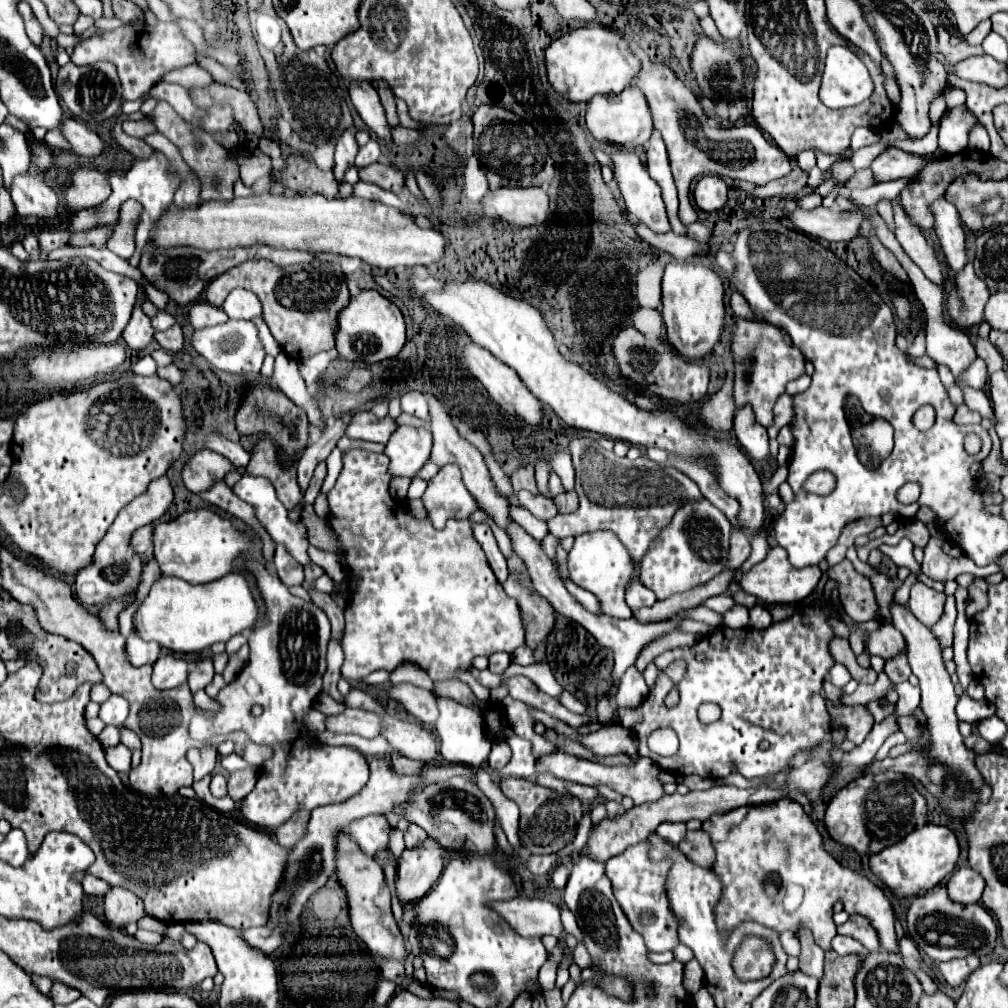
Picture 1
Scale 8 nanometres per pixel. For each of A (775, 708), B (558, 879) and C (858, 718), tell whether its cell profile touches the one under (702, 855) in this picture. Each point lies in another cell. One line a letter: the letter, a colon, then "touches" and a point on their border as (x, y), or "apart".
A: apart
B: apart
C: apart

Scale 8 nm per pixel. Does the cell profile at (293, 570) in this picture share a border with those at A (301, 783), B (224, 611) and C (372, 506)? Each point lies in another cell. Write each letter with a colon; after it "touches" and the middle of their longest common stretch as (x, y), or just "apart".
A: touches (279, 577)
B: apart
C: apart

